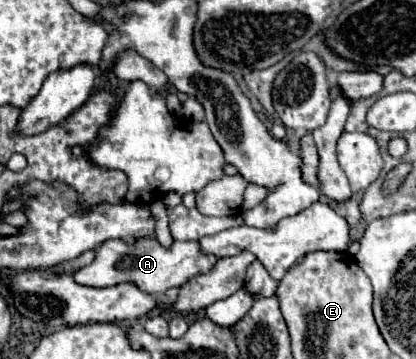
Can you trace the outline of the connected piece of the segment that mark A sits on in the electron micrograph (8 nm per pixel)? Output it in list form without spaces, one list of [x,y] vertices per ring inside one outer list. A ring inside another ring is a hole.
[[[150,237],[138,239],[132,245],[130,243],[124,245],[118,239],[114,239],[114,241],[104,241],[98,247],[96,259],[90,265],[78,269],[74,273],[74,281],[80,285],[90,285],[90,287],[112,287],[118,283],[132,281],[146,293],[160,295],[172,287],[182,287],[190,277],[208,273],[216,265],[216,261],[218,257],[202,253],[202,247],[197,240],[174,240],[170,249],[166,249],[156,239],[150,239]]]

